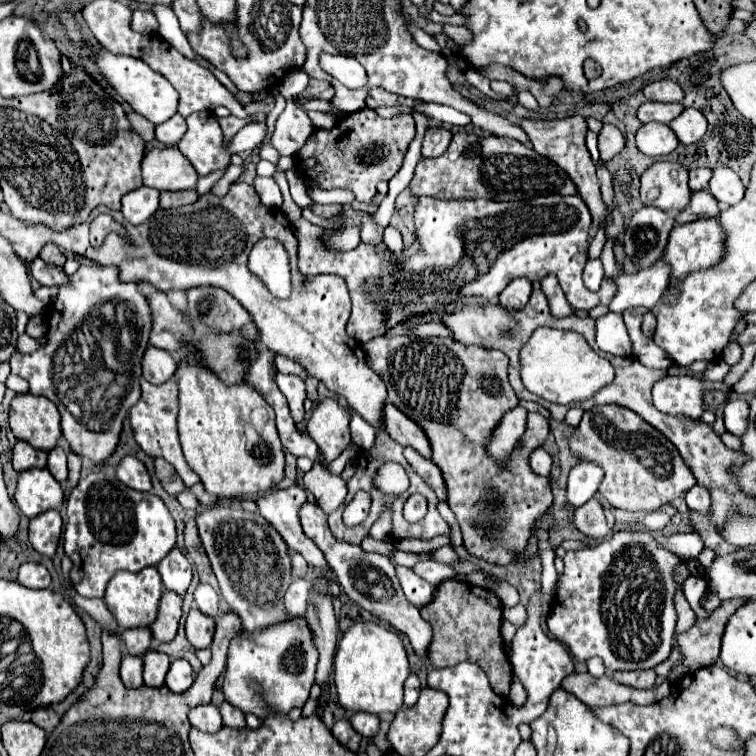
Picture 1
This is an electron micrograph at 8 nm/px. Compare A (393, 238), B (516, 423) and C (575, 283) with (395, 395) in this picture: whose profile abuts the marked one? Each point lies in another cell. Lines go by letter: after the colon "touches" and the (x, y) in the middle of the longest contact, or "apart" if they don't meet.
A: apart
B: touches (516, 442)
C: touches (374, 337)

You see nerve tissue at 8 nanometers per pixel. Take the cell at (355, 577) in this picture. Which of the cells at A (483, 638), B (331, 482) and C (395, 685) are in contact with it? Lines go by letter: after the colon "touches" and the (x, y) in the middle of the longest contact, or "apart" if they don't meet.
A: touches (431, 630)
B: touches (321, 509)
C: touches (384, 623)

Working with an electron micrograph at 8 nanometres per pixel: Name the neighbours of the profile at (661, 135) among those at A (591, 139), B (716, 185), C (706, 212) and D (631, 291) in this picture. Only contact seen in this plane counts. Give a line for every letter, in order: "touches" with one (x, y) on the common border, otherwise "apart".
A: apart
B: apart
C: apart
D: apart

